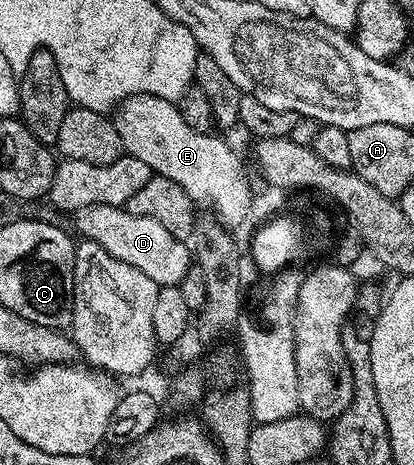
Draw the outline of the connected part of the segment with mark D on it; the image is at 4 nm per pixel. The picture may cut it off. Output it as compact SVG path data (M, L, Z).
M94 204L77 213L79 237L96 242L108 250L120 262L144 270L152 282L159 286L177 286L182 283L184 274L192 266L192 248L185 240L178 240L156 218L127 212L125 207L113 208L107 204Z

